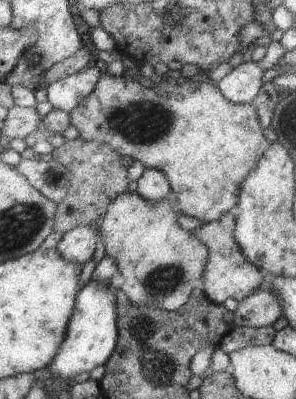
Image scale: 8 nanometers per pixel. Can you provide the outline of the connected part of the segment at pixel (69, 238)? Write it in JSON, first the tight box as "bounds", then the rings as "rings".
{"bounds":[57,225,99,266],"rings":[[[94,225],[77,227],[65,234],[58,243],[57,251],[67,262],[85,266],[97,251],[99,230]]]}

